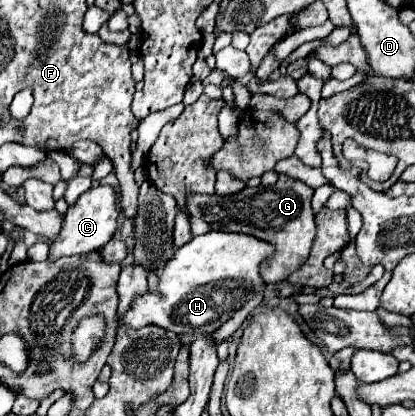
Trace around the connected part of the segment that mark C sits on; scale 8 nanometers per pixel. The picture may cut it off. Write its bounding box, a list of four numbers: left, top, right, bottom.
[49,185,119,261]

